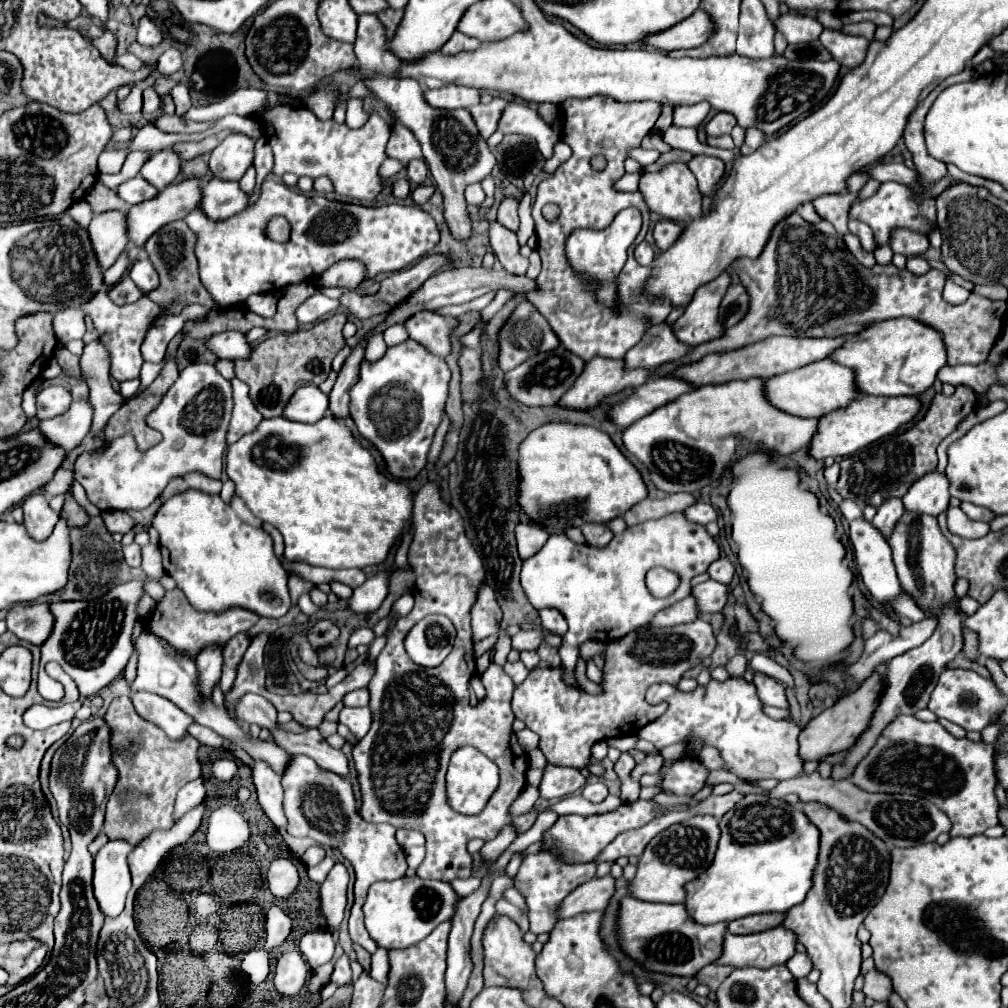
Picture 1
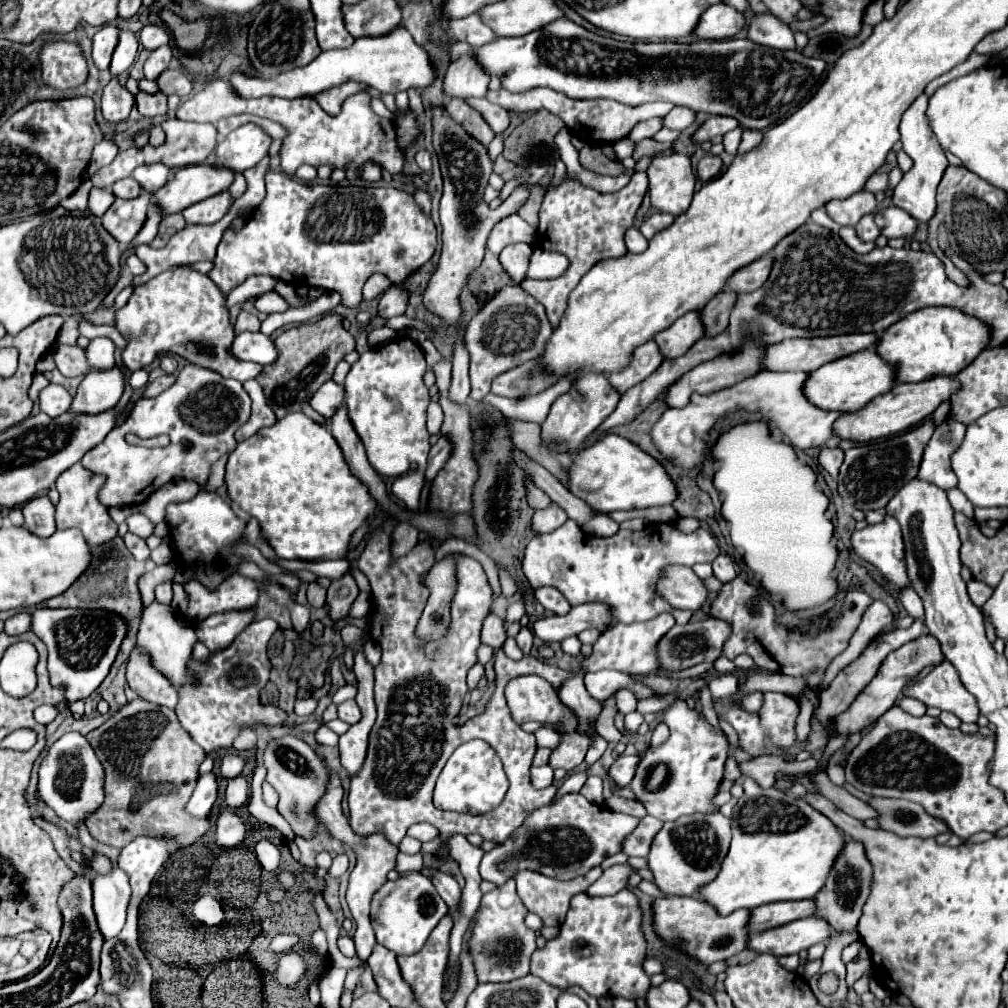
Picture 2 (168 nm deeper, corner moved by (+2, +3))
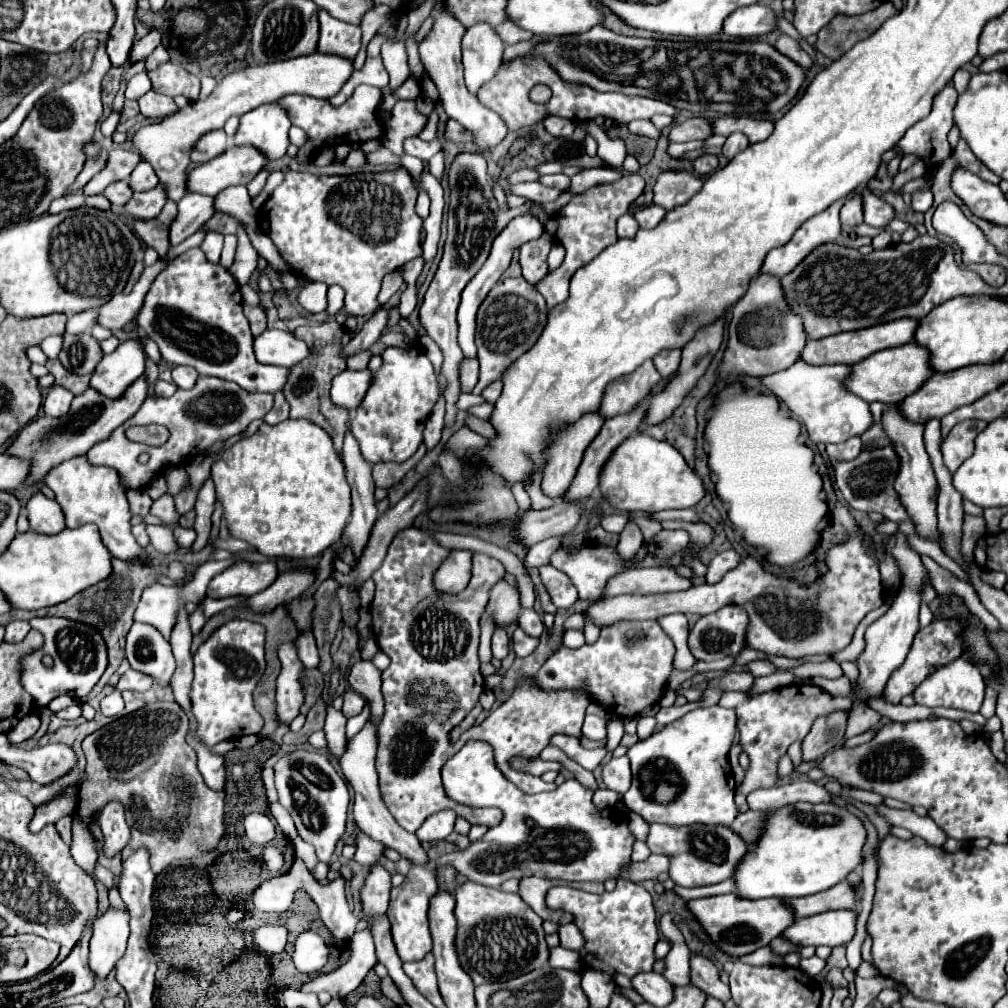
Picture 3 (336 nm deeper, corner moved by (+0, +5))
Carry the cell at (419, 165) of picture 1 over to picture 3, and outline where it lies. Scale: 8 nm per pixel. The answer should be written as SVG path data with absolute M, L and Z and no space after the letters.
M410 137L404 141L404 151L408 155L414 155L422 161L428 161L432 155L436 155L438 151L442 151L442 145L438 139L432 139L432 141L422 141L420 137Z

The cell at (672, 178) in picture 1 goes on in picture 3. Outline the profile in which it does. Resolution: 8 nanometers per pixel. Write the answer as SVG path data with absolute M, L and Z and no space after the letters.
M664 171L654 185L654 203L666 211L688 203L702 187L702 179L692 171Z

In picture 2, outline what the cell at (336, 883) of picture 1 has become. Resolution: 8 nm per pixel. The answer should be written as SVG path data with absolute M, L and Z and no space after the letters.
M338 855L338 857L334 857L334 863L332 863L328 873L332 877L340 877L342 873L346 873L346 869L348 869L348 857L346 855Z

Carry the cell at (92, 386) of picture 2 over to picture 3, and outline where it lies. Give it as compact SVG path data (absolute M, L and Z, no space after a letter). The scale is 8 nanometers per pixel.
M140 341L120 343L110 355L104 355L90 377L90 387L118 399L144 373L144 349Z

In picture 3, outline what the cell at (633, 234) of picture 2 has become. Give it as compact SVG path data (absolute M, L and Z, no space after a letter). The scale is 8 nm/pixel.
M626 213L626 215L622 215L620 219L618 219L618 237L628 237L628 239L632 239L632 237L636 237L636 233L638 233L638 223L636 223L636 219L630 215L630 213Z

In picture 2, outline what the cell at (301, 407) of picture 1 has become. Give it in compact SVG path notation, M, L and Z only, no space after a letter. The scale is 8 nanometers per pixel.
M328 381L326 385L322 385L322 389L318 389L318 393L314 395L312 405L318 413L322 413L326 419L330 419L342 407L344 397L346 397L344 385Z

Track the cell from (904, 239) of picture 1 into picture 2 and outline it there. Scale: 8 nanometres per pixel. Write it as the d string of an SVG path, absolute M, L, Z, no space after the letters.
M894 205L878 209L874 213L874 221L880 227L880 233L886 235L888 239L890 237L910 239L914 235L914 231L916 231L916 221L904 209L898 209Z

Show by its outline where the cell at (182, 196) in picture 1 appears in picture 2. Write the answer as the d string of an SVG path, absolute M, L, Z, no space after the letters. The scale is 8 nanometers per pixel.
M206 163L182 167L176 169L168 183L152 195L152 201L162 207L164 215L180 213L202 199L226 191L234 181L234 175L236 173L228 167L212 167Z

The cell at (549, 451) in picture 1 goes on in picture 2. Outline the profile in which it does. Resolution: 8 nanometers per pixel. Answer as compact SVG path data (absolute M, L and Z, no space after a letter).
M608 433L592 447L584 447L576 453L570 453L568 471L570 491L600 513L670 505L678 499L678 489L664 465L632 441L614 433Z

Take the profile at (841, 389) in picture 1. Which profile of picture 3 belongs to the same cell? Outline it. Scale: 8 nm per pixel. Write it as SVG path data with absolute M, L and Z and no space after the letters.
M906 343L900 347L878 351L872 357L852 365L850 379L844 379L844 389L852 391L854 395L858 395L868 403L880 401L884 405L892 405L892 403L900 403L904 397L918 391L918 387L930 375L932 375L932 369L928 367L928 351L918 347L916 343Z

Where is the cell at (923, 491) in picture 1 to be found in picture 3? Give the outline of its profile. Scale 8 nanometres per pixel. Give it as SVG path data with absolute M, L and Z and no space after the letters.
M972 419L952 427L952 431L942 441L942 457L948 471L954 473L972 455L974 439L984 427L986 427L984 421L972 421Z

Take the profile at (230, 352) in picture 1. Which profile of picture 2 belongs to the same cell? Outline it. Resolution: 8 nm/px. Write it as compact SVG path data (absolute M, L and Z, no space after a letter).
M240 333L234 339L232 353L242 361L252 361L260 365L272 365L278 359L274 339L264 333Z

